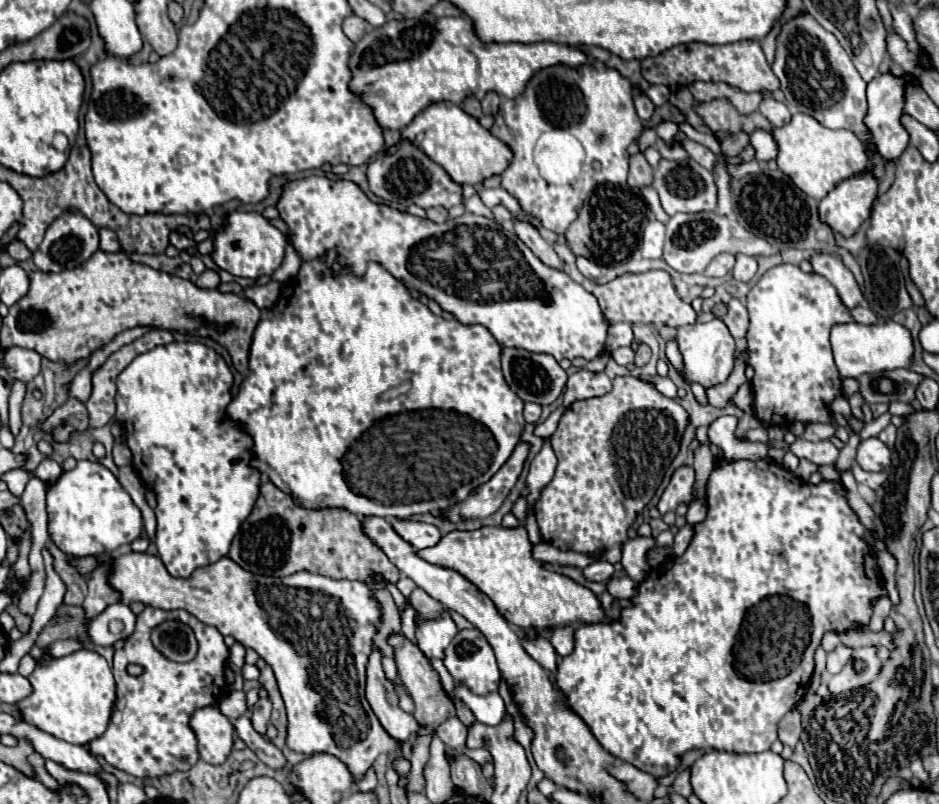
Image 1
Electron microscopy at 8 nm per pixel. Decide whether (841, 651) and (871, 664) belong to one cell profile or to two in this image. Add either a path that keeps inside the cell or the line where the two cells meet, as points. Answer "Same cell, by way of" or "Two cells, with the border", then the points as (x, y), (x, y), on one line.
Two cells, with the border (827, 675), (833, 676), (837, 673), (840, 673), (845, 668), (845, 665), (848, 663), (848, 660), (851, 658), (852, 650)

